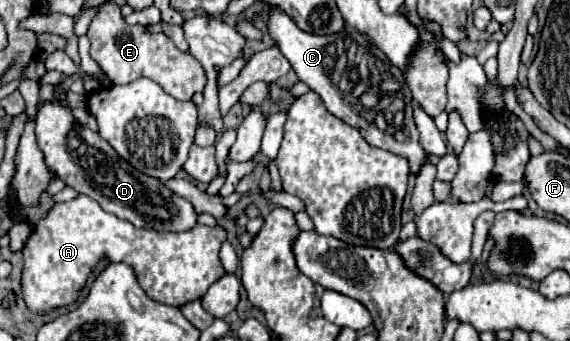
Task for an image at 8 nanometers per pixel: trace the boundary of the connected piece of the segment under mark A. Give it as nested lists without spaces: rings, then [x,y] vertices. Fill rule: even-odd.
[[[78,196],[72,202],[56,204],[48,216],[34,226],[34,232],[22,250],[22,296],[32,312],[66,306],[76,300],[90,270],[102,256],[106,256],[110,262],[130,264],[150,298],[162,304],[184,306],[186,302],[200,300],[208,286],[224,274],[218,258],[224,240],[226,232],[222,226],[208,228],[196,224],[188,232],[140,230],[130,222],[104,212],[96,200]]]

